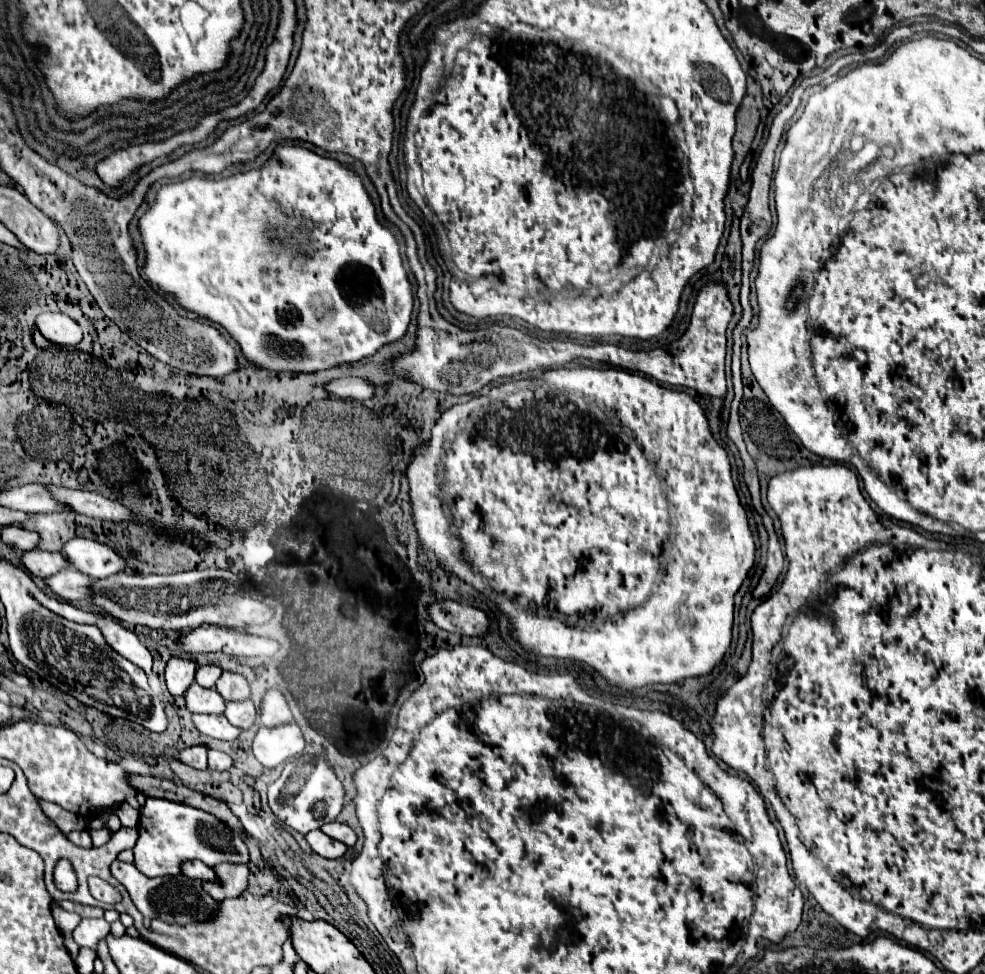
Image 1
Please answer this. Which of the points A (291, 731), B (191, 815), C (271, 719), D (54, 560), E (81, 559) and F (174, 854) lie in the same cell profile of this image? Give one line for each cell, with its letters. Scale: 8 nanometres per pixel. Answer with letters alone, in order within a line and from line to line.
A
B F
C
D
E

